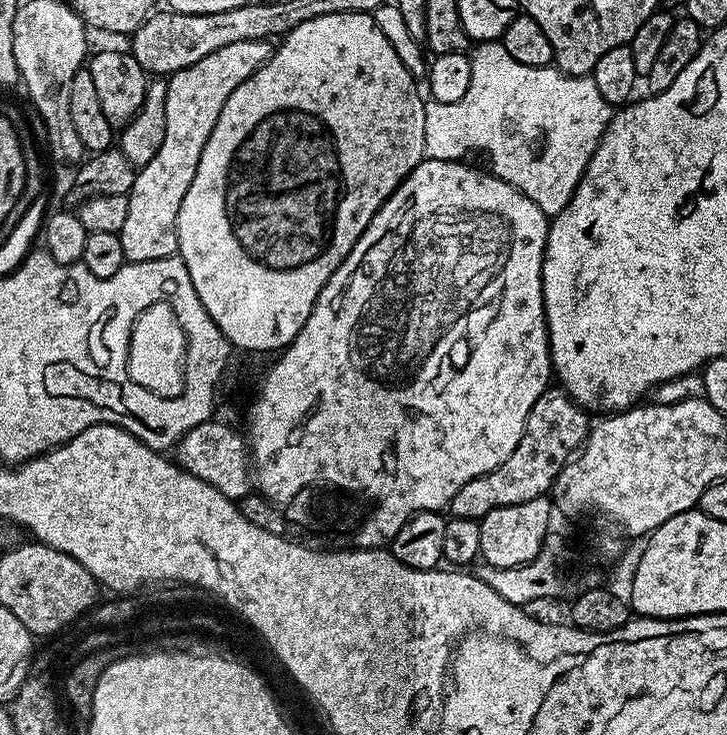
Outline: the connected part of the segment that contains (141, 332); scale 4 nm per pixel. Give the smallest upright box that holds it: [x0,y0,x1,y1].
[128,304,188,398]

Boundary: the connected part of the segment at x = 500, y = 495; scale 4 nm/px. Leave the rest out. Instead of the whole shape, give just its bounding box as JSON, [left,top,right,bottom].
[450,386,590,520]

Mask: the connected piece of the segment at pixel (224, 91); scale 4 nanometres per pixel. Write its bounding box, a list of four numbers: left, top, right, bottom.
[118,40,269,264]

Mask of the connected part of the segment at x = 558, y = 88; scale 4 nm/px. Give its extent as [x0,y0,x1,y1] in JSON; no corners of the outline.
[424,40,614,218]

